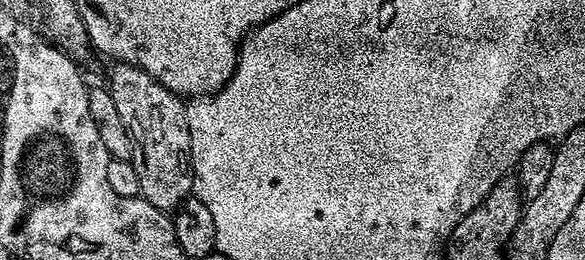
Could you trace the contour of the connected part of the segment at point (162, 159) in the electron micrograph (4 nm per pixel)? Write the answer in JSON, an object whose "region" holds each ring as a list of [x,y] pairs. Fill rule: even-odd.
{"region":[[[115,61],[110,66],[105,90],[113,97],[113,105],[117,105],[119,123],[125,125],[125,133],[129,133],[130,160],[141,185],[139,195],[158,211],[174,213],[189,198],[195,185],[184,100],[137,65]]]}

